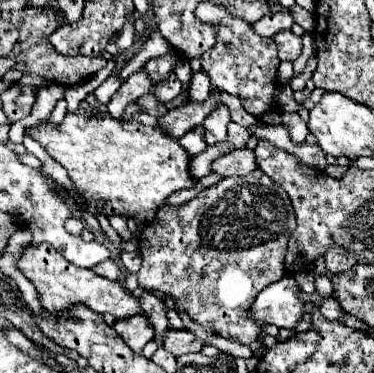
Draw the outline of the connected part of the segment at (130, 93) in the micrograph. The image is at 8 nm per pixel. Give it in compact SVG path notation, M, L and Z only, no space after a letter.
M141 69L141 71L137 71L135 75L131 75L131 77L121 85L121 89L111 97L111 101L107 103L107 111L109 111L113 117L123 117L125 107L127 107L131 101L137 101L137 99L139 99L141 95L145 95L147 91L151 91L149 75Z

